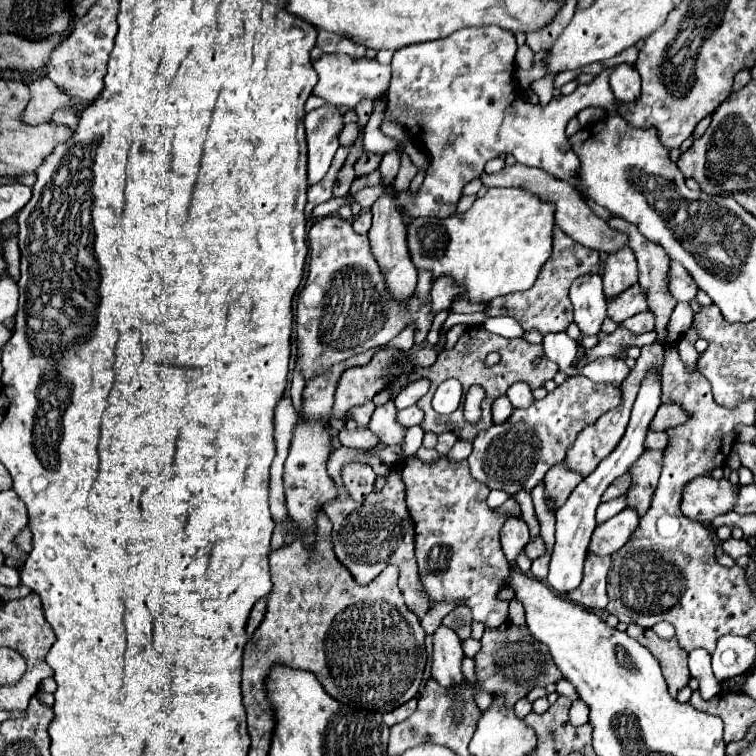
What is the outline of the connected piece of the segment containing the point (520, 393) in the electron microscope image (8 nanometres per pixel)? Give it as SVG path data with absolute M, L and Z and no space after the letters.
M515 383L511 385L511 389L507 389L507 397L513 403L513 407L529 407L533 403L533 395L531 395L531 387L527 383Z

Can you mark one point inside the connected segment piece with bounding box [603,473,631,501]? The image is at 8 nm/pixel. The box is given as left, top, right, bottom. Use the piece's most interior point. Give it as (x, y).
(619, 487)

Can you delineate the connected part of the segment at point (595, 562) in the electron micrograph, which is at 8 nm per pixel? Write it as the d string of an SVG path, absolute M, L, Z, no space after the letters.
M589 555L589 559L585 559L585 577L579 589L567 593L567 597L579 603L581 607L605 609L605 605L609 603L607 591L605 591L605 585L607 585L605 577L607 577L609 565L611 565L611 557Z

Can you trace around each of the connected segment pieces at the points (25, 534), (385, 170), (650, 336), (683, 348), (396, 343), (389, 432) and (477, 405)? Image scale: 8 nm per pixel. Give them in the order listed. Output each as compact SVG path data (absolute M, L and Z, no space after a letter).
M25 527L25 529L15 537L15 545L21 549L23 561L25 561L27 555L29 555L29 551L31 551L31 531L29 531L29 527Z
M392 150L386 153L381 160L378 170L381 175L381 182L383 184L389 184L390 178L395 178L400 167L400 156L398 151Z
M617 327L615 333L611 335L605 335L605 333L599 333L599 345L589 349L587 351L587 357L583 359L585 363L593 361L593 359L599 359L599 357L621 357L625 359L625 349L627 347L643 347L643 345L651 345L655 341L655 331L651 333L645 333L645 335L633 335L631 331L623 329L623 327Z
M689 327L687 333L683 335L683 339L679 341L679 355L681 355L681 359L683 359L689 367L693 367L695 361L697 361L697 357L699 357L699 353L697 353L697 349L695 349L695 341L697 341L697 339L699 339L699 335L695 333L693 327Z
M409 325L404 329L401 334L399 334L393 341L390 341L387 345L382 347L393 347L401 349L403 351L408 351L414 345L414 327Z
M393 399L387 401L387 405L377 405L373 411L373 417L369 421L369 429L381 439L383 445L401 445L405 427L401 427L397 421L397 409Z
M479 385L471 387L467 391L467 395L465 395L465 419L471 424L477 423L479 417L481 417L481 401L483 401L483 397L485 397L485 391Z

